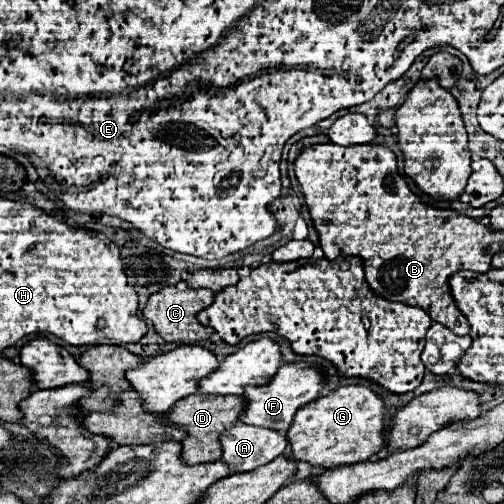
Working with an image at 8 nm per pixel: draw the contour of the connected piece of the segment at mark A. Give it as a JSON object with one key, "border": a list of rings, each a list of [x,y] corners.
{"border":[[[238,422],[220,434],[220,444],[222,462],[228,464],[230,472],[250,472],[280,456],[288,440],[274,430]]]}

